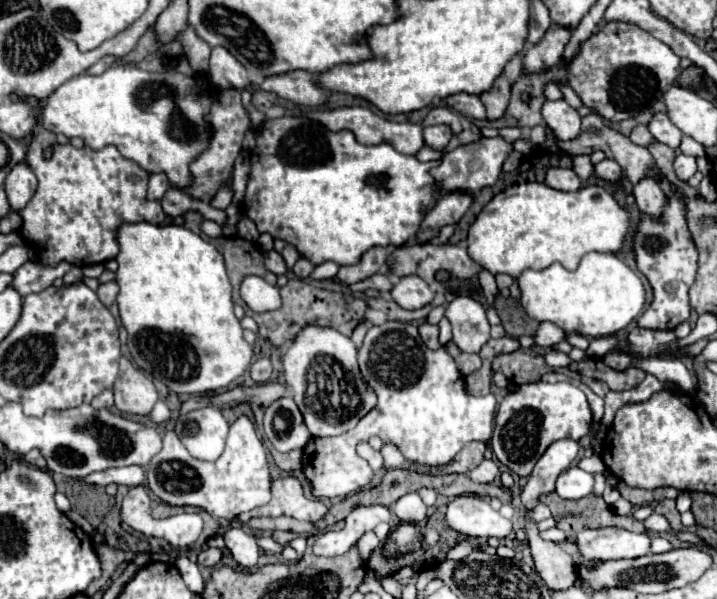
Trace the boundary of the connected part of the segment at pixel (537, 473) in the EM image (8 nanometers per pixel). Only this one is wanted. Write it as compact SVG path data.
M556 440L550 444L536 462L536 468L532 470L532 476L528 476L526 486L522 488L522 506L532 508L538 502L540 494L548 494L554 490L554 482L558 474L576 460L578 454L578 442L576 440Z

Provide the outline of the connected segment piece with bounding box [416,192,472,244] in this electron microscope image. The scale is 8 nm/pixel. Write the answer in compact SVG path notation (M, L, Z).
M450 192L450 194L442 196L442 200L426 214L426 218L418 230L416 242L426 244L432 238L436 238L446 224L458 224L458 220L464 216L464 212L470 208L470 204L472 204L472 196L464 194L464 192Z

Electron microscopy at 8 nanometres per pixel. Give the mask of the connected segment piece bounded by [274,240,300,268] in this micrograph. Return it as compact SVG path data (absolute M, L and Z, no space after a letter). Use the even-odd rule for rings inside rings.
M276 240L276 242L274 242L274 250L284 258L284 262L286 262L288 268L292 268L294 262L300 258L300 254L296 252L296 248L290 246L290 244L284 242L284 240Z

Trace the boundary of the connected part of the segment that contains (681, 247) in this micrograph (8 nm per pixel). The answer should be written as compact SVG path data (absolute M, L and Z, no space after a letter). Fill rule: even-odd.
M674 196L666 200L666 206L664 206L664 212L660 214L660 218L640 212L638 228L632 238L632 248L636 254L636 266L648 278L652 292L654 292L652 302L636 320L636 324L640 328L674 330L678 324L682 324L690 316L688 290L696 276L698 250L692 240L692 234L688 230L686 214L688 214L688 208L686 208L684 200L674 198Z

